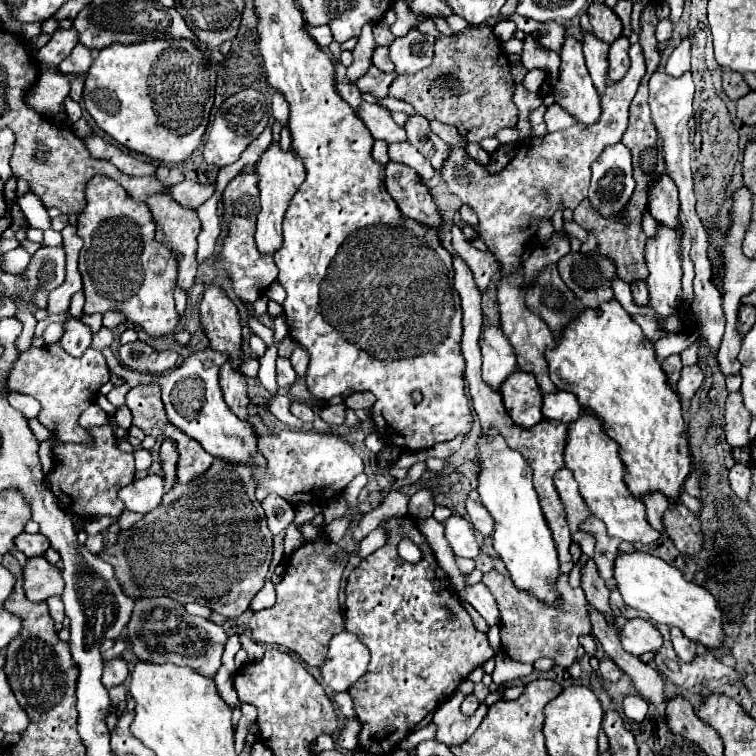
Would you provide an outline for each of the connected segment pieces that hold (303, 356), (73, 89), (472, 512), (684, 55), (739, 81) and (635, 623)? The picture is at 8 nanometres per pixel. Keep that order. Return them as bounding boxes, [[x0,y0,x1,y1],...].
[[290,346,308,378],[70,76,84,102],[466,500,494,536],[666,38,690,76],[722,70,750,100],[620,618,662,656]]

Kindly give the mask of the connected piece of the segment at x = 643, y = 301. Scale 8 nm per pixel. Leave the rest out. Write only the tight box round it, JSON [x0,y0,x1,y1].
[632,282,648,306]

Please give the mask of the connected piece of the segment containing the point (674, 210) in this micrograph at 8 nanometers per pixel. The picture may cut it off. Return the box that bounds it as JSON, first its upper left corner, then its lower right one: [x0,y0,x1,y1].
[648,174,680,228]

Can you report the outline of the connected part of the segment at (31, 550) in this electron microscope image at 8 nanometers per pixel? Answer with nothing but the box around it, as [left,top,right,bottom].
[14,532,50,558]

